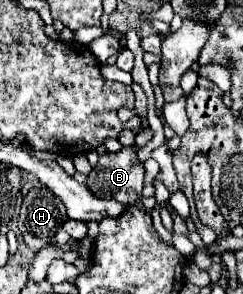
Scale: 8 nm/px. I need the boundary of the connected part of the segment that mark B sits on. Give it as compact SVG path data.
M130 146L130 148L122 148L116 154L102 154L98 160L98 174L94 180L94 170L88 174L88 188L102 198L114 198L118 202L130 204L130 206L137 206L139 209L145 210L142 205L142 186L144 186L144 166L138 160L138 148Z

